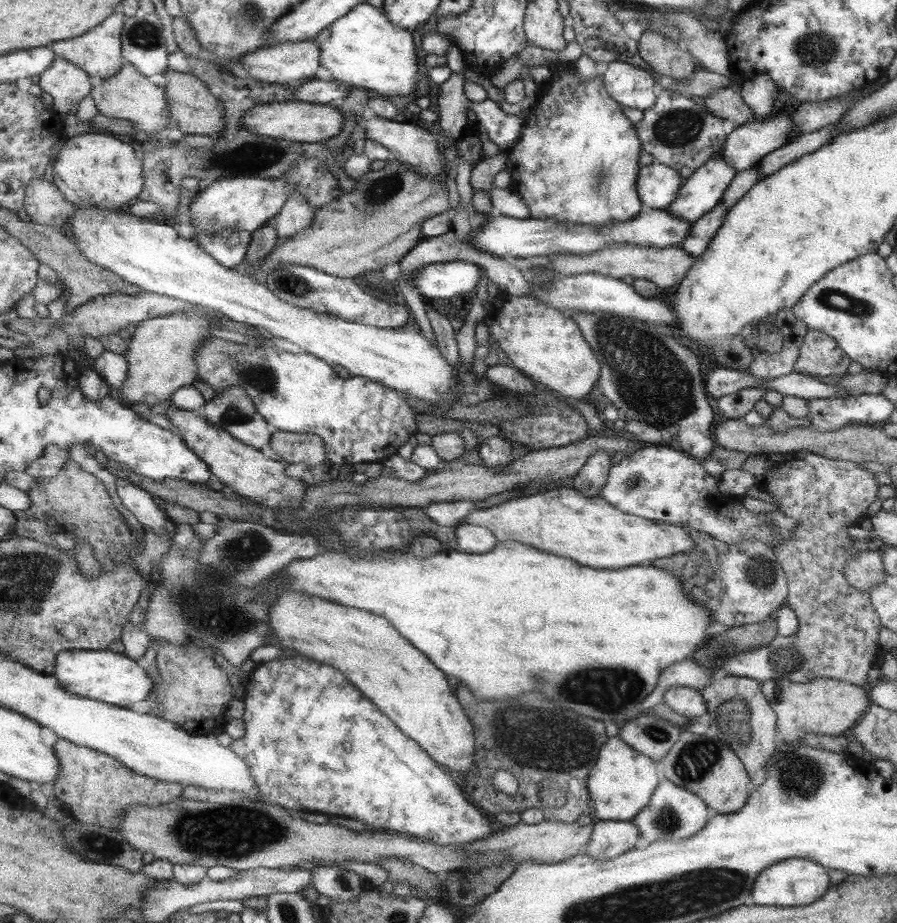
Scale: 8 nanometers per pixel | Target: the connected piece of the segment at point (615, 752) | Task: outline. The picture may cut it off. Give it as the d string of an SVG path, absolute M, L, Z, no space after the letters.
M611 732L600 748L595 765L589 770L586 789L594 820L630 821L648 804L653 789L659 784L655 775L656 764L625 744Z

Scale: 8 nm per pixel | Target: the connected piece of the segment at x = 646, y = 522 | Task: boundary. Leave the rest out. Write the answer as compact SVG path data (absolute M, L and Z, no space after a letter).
M567 483L559 492L549 490L525 498L512 498L500 505L489 504L483 510L470 512L463 523L488 528L501 542L520 542L594 569L637 566L685 552L693 546L689 531L684 527L625 514L600 496L583 496Z

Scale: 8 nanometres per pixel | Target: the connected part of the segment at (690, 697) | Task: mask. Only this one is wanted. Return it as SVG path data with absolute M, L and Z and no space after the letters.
M686 687L667 689L663 693L661 702L664 702L673 712L693 721L706 713L703 696L696 690Z

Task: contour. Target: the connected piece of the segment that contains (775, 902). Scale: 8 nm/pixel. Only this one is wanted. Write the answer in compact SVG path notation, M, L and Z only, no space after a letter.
M787 858L762 870L752 885L752 899L755 905L776 907L805 906L815 902L829 889L828 869L815 861L802 858Z

